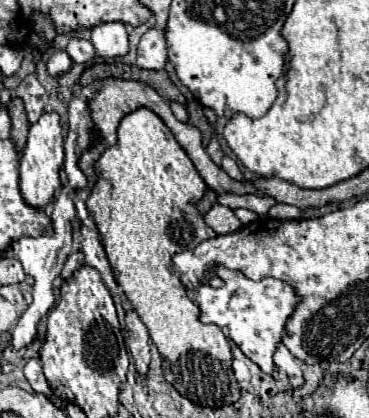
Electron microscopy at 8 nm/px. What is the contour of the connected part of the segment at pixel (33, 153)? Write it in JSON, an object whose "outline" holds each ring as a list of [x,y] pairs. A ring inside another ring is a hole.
{"outline":[[[54,111],[42,113],[42,117],[34,125],[30,125],[28,143],[20,157],[20,191],[26,203],[30,203],[32,207],[44,209],[50,201],[54,201],[54,195],[60,189],[60,167],[64,163],[62,139],[60,115]]]}

